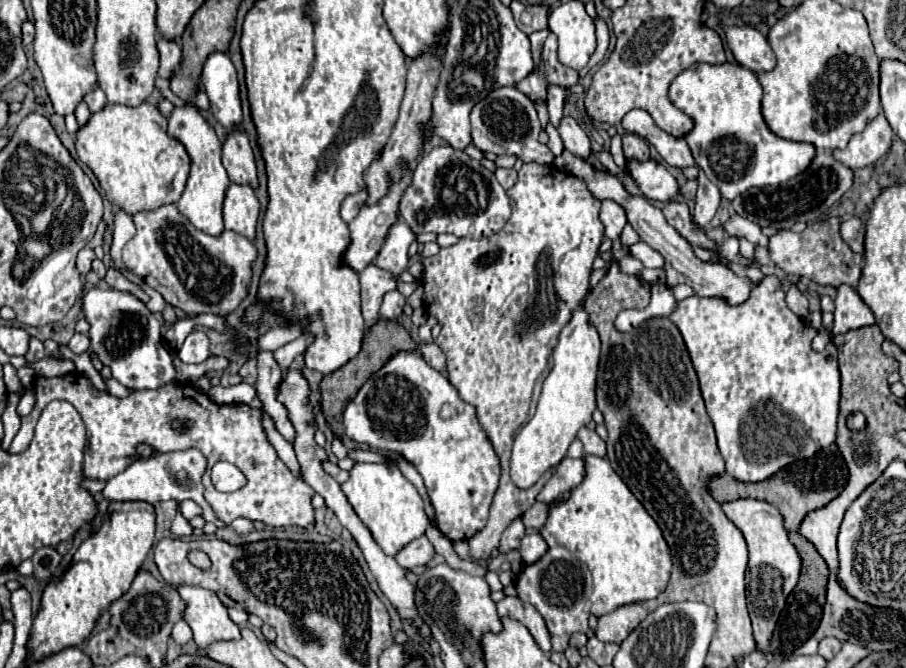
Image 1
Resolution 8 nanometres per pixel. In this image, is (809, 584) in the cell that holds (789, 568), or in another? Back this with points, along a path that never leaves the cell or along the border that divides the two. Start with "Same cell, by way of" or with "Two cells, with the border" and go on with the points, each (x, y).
Two cells, with the border (769, 651), (780, 615), (786, 606), (788, 597), (799, 583), (802, 568), (802, 558), (791, 542), (789, 533)

